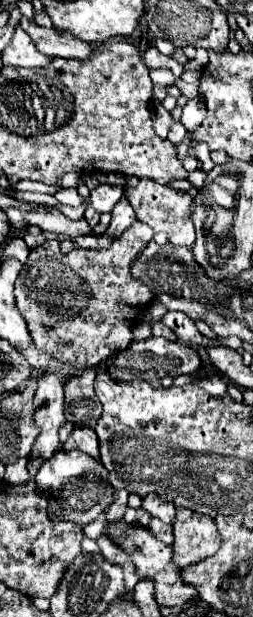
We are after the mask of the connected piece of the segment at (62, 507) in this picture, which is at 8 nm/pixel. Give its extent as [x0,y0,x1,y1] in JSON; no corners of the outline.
[35,450,115,524]

